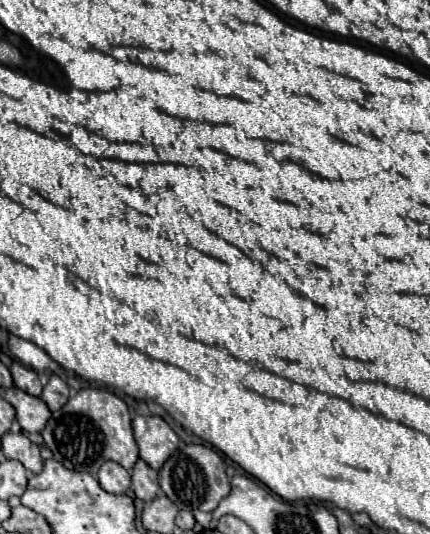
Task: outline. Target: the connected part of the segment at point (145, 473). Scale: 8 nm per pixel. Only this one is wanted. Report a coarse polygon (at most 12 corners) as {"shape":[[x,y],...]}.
{"shape":[[144,461],[132,469],[132,491],[148,503],[158,495],[158,473]]}

